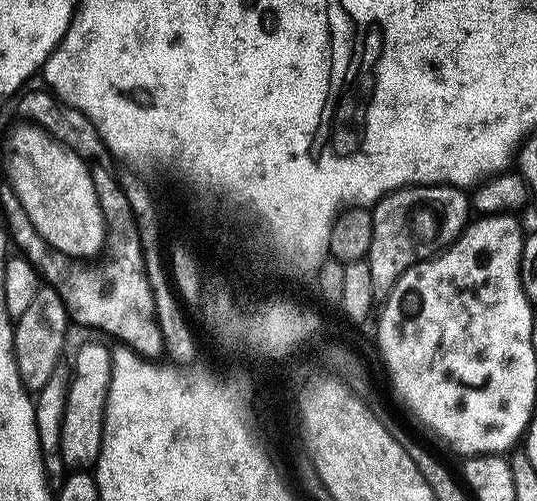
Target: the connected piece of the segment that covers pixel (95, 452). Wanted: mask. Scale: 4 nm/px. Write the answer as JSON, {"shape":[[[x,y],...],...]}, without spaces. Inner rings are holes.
{"shape":[[[87,342],[75,354],[75,375],[67,383],[67,399],[61,424],[59,451],[64,467],[71,472],[87,472],[99,461],[103,447],[103,417],[111,387],[111,350],[99,342]]]}

